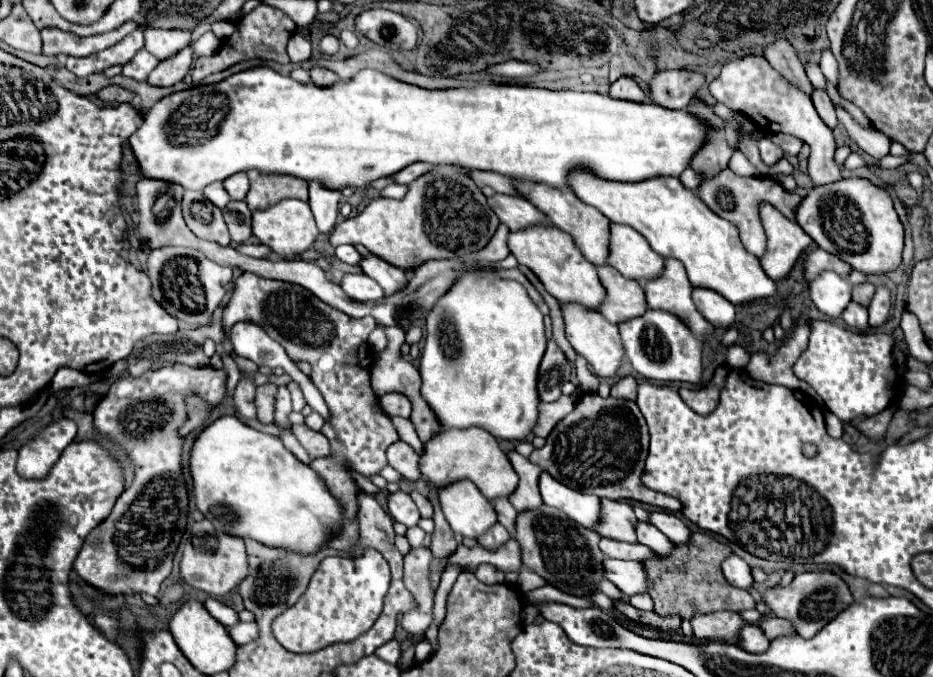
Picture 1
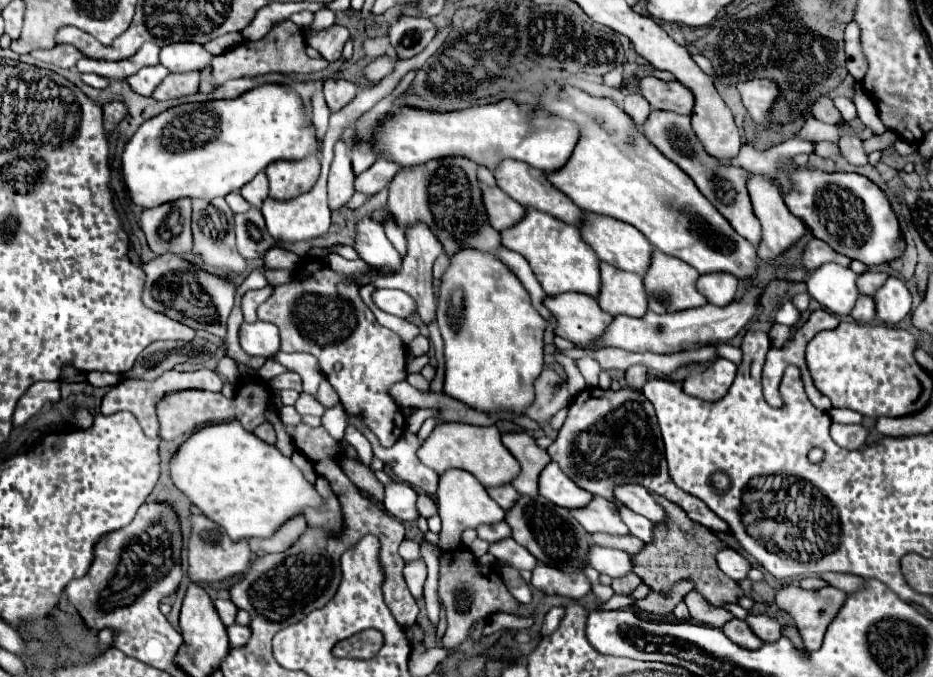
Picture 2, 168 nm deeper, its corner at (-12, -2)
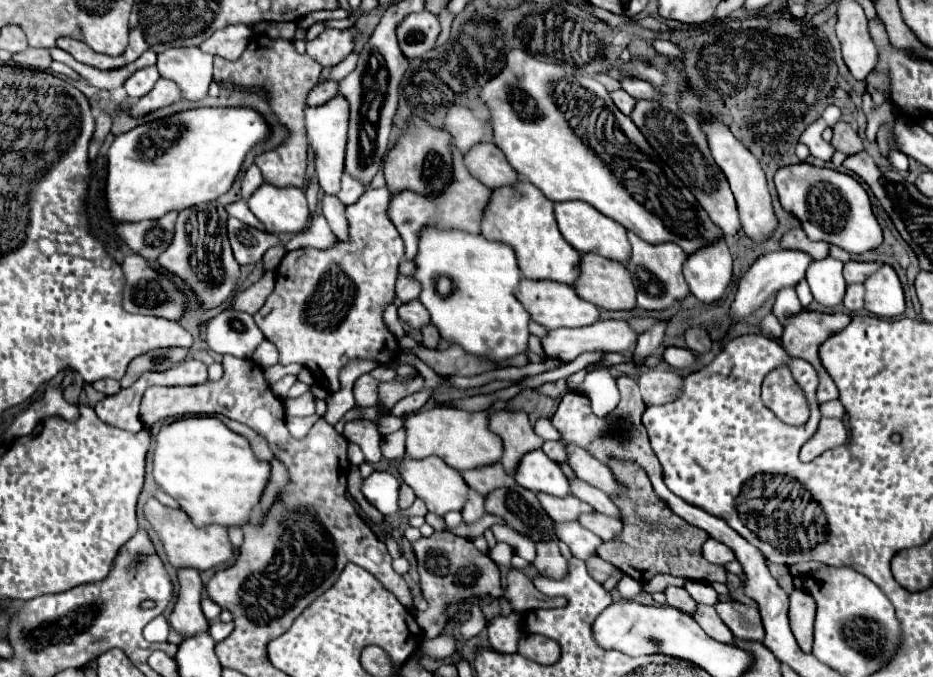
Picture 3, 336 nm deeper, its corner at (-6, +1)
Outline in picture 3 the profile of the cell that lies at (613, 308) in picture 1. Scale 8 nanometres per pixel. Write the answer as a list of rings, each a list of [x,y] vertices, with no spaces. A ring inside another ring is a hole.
[[[581,255],[581,275],[577,279],[577,283],[573,285],[577,295],[601,309],[609,309],[609,311],[633,311],[637,307],[637,291],[631,279],[629,269],[619,263],[619,261],[611,261],[611,259],[603,259],[599,255]]]

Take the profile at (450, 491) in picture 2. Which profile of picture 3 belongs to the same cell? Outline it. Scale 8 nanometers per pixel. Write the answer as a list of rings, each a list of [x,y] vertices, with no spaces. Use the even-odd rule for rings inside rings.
[[[431,457],[431,459],[423,459],[423,461],[405,459],[399,473],[401,473],[403,481],[415,491],[415,495],[427,503],[429,511],[433,511],[437,515],[447,515],[449,511],[463,511],[463,507],[467,503],[467,495],[469,495],[469,485],[461,479],[459,471],[449,467],[443,459],[439,459],[439,457]]]

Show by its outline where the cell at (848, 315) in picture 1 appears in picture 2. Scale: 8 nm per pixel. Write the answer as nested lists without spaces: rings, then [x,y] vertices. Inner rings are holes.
[[[859,296],[855,308],[851,310],[853,320],[857,322],[875,322],[875,302],[871,296]]]

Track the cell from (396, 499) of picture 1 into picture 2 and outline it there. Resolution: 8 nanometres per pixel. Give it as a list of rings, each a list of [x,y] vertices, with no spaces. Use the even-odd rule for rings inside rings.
[[[391,482],[385,486],[385,498],[383,498],[383,506],[385,510],[405,522],[413,522],[419,518],[417,508],[415,508],[415,500],[417,500],[417,492],[403,482]]]

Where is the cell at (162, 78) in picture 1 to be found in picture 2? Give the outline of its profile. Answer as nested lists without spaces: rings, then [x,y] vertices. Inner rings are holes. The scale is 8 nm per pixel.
[[[185,72],[167,76],[151,96],[153,100],[169,100],[195,94],[197,90],[199,90],[199,72]]]

